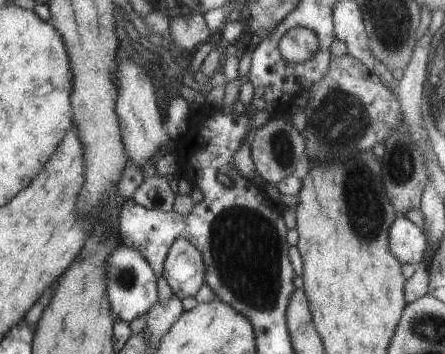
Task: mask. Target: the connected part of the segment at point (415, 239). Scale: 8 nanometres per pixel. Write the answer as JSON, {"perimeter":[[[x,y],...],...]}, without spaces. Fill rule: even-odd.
{"perimeter":[[[398,215],[389,229],[389,246],[402,264],[424,260],[427,239],[424,230],[407,217]]]}

